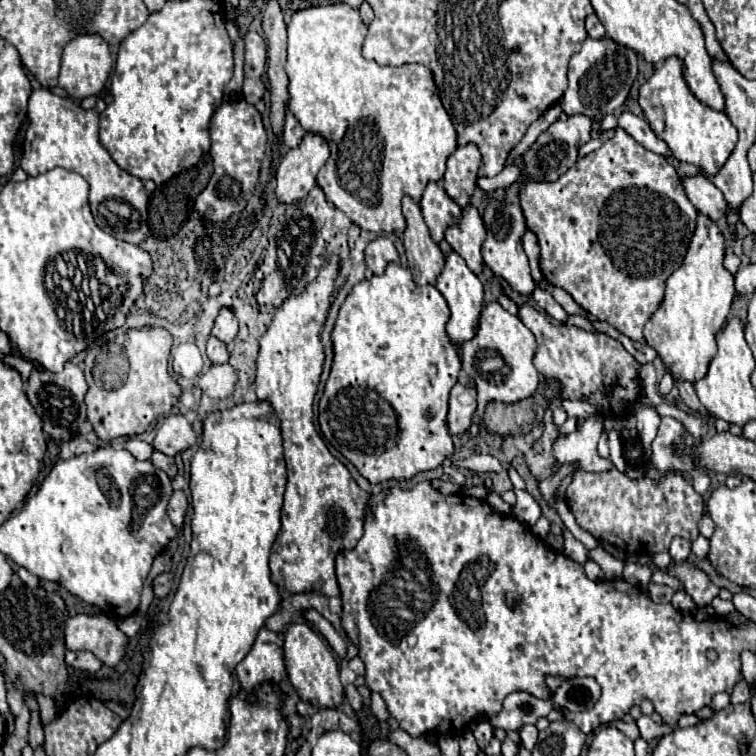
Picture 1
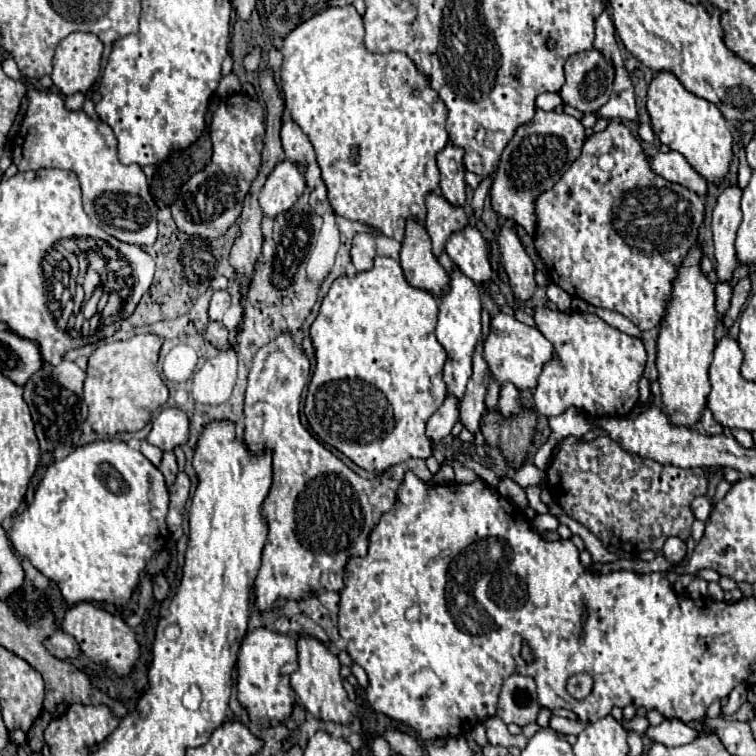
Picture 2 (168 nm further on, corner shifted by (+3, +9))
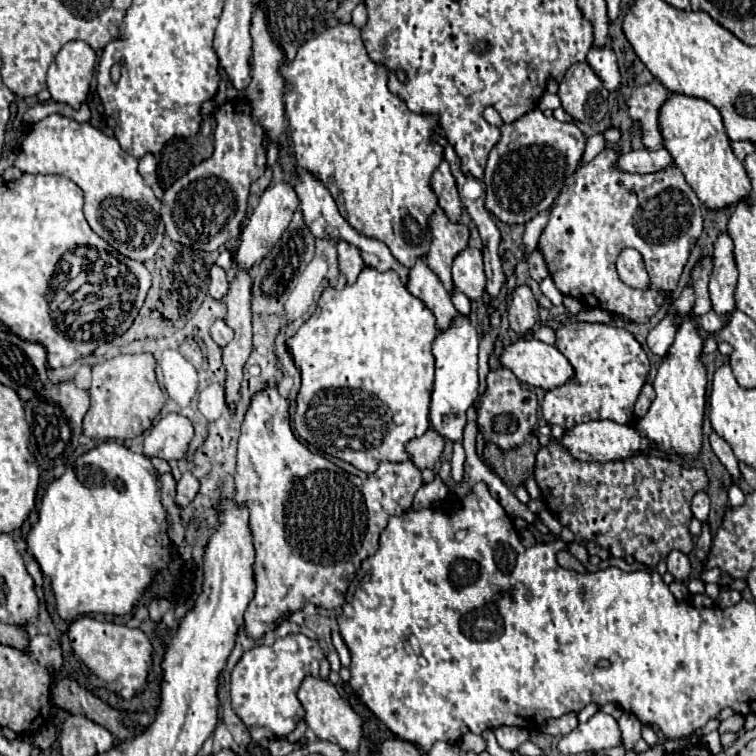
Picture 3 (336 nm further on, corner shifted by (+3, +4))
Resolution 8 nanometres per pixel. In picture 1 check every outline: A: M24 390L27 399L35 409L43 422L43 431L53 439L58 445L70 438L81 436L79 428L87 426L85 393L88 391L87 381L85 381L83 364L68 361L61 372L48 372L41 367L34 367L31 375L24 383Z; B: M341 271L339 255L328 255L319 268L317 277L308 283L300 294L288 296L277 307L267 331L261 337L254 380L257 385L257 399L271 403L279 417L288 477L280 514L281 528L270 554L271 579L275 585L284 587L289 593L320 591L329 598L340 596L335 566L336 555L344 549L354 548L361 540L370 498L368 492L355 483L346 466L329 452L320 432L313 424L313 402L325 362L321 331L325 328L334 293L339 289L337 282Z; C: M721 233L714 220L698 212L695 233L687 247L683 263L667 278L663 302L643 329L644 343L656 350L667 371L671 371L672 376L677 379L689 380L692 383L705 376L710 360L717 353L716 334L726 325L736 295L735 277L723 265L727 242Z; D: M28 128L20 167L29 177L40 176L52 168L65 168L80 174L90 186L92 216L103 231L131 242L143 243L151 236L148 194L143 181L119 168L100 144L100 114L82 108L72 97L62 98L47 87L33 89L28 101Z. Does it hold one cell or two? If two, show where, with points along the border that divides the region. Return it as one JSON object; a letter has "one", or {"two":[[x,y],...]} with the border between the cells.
{"A":"one","B":"one","C":"one","D":"one"}

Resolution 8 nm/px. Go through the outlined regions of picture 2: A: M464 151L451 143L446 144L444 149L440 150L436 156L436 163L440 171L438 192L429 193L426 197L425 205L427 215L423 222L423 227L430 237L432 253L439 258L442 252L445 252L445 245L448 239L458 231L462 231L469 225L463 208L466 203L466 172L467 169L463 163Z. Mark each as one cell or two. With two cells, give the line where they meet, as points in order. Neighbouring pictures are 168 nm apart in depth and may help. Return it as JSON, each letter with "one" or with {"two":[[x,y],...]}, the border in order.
{"A":{"two":[[437,192],[451,204],[462,207]]}}

